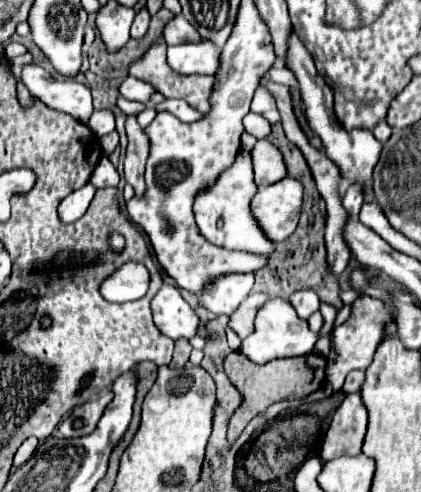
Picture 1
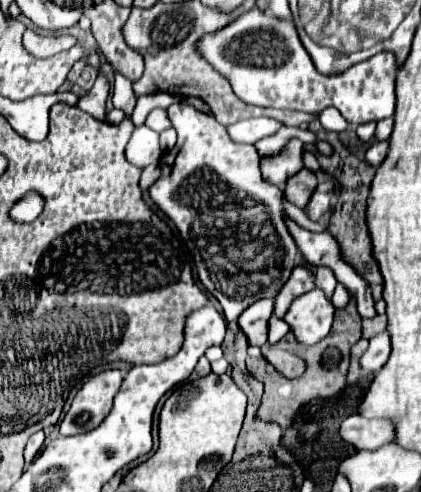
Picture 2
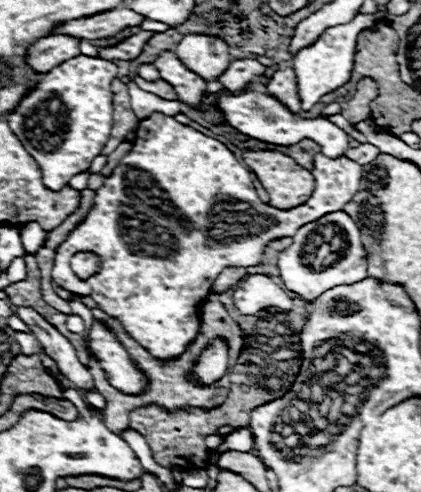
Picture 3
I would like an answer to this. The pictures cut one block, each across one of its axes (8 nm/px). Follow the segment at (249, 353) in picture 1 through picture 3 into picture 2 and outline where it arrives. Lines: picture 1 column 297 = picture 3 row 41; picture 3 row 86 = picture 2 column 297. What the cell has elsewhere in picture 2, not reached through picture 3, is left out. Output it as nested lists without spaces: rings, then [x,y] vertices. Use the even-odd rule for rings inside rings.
[[[320,288],[306,292],[292,302],[284,320],[300,344],[316,344],[328,336],[334,320],[334,304]]]

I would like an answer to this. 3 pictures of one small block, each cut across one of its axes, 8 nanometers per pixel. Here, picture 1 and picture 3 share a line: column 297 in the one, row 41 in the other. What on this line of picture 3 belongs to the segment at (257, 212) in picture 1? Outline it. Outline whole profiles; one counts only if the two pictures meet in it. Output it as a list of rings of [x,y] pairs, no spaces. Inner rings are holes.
[[[188,34],[176,48],[178,58],[204,80],[214,80],[230,62],[228,44],[208,34]]]

